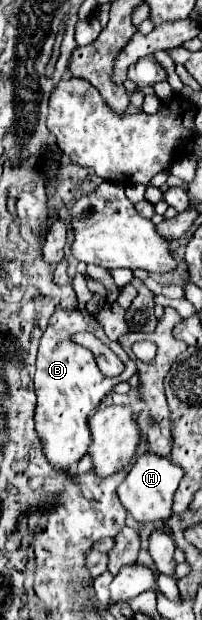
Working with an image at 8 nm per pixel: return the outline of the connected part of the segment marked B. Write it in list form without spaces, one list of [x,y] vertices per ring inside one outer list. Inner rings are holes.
[[[57,311],[51,317],[49,327],[45,329],[41,337],[39,355],[37,355],[35,429],[43,443],[43,453],[47,455],[53,469],[59,473],[67,473],[87,453],[89,443],[91,443],[91,435],[87,427],[89,413],[99,407],[99,401],[109,391],[113,391],[117,383],[127,381],[131,375],[137,373],[135,363],[127,355],[119,355],[125,365],[125,371],[117,377],[103,375],[97,363],[93,361],[93,353],[81,345],[75,345],[69,339],[77,331],[89,331],[95,337],[99,337],[107,347],[111,347],[101,325],[87,311]]]

